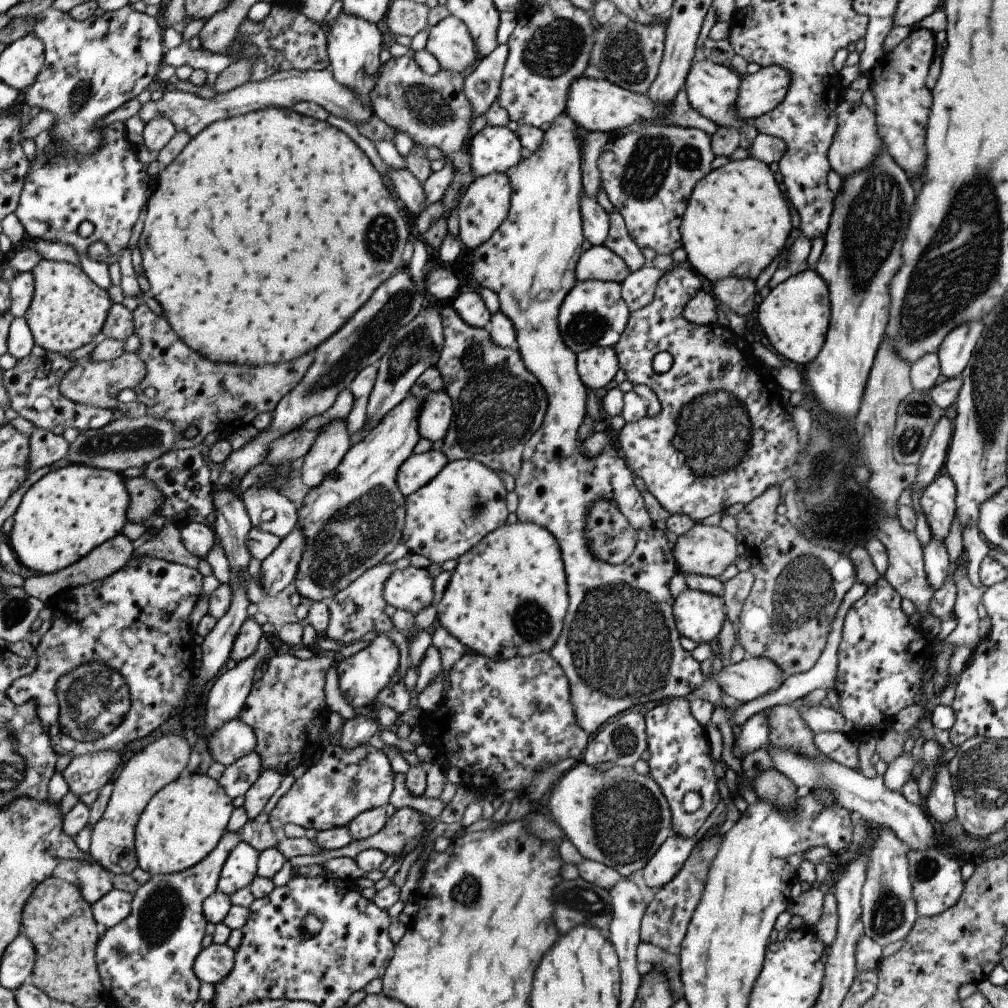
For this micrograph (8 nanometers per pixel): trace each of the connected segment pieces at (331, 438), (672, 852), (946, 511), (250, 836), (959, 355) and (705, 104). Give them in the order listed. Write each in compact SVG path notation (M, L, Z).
M335 418L319 429L309 451L302 457L300 478L309 490L317 488L317 484L333 472L349 446L352 446L345 430L345 421L339 419Z
M672 833L641 869L645 886L660 889L674 878L690 856L695 841L696 838L681 838Z
M938 475L927 488L923 489L919 505L931 536L944 540L950 530L953 518L954 497L953 480L947 475Z
M261 812L255 818L248 819L239 832L239 840L255 848L258 853L265 849L275 848L278 838L279 834L273 832L269 826L267 812Z
M982 320L955 326L937 348L936 356L941 378L947 380L960 376L982 330Z
M702 58L696 59L689 66L689 72L687 72L683 87L688 104L700 116L711 120L717 127L725 126L725 128L735 128L742 132L743 126L746 123L751 124L751 121L741 120L735 114L735 98L737 98L740 78L741 76L735 71L731 72L729 68L725 68L721 64L714 64Z

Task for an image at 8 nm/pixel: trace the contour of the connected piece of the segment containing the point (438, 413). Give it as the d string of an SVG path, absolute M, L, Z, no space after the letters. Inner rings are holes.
M429 392L424 398L419 418L417 418L417 431L419 437L430 441L443 439L447 434L449 422L451 422L452 401L445 392Z

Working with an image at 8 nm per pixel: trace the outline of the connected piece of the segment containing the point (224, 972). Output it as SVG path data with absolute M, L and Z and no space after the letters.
M211 944L207 948L203 948L195 960L193 960L193 973L198 979L198 982L215 985L219 980L223 980L225 976L229 975L234 964L234 950L230 950L226 944Z

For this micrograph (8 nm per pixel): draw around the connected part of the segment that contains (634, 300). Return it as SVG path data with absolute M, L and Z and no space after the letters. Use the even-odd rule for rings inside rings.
M644 268L636 272L630 272L619 283L620 296L629 313L640 310L653 300L657 280L663 276L663 271L657 268Z

